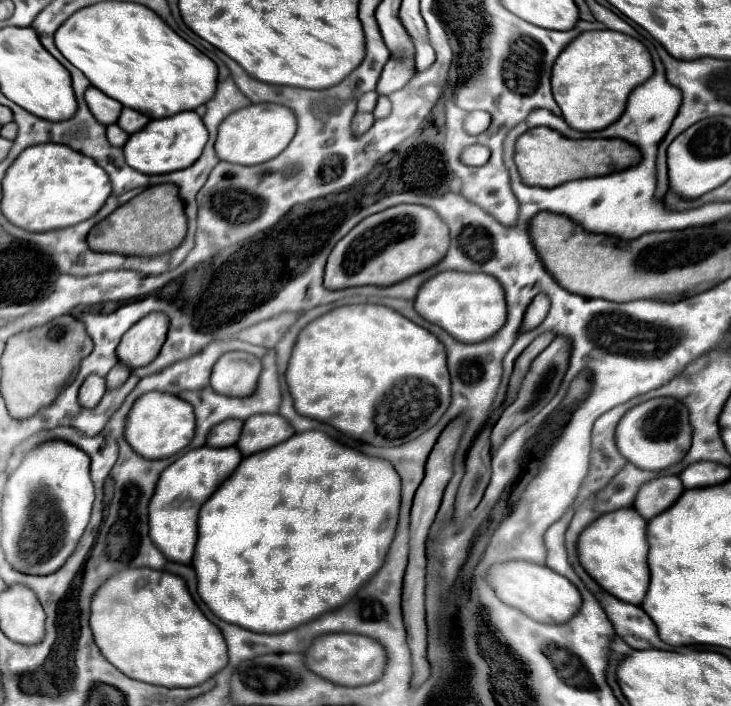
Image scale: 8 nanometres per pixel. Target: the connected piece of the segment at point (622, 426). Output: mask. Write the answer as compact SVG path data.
M657 397L631 407L615 429L619 453L639 469L659 471L677 463L691 445L691 425L685 405L673 397Z

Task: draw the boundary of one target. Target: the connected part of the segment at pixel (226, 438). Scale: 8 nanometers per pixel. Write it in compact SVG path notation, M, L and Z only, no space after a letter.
M223 421L209 431L207 445L209 447L231 447L237 443L243 429L243 421Z

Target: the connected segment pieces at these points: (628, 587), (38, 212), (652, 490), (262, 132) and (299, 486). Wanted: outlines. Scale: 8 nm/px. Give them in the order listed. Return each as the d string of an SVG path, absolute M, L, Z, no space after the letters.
M617 509L597 517L587 525L577 539L577 555L581 567L617 599L639 605L647 593L649 585L649 567L647 567L647 539L645 539L647 521L633 509Z
M59 143L25 149L3 177L3 215L27 231L53 231L93 217L111 195L107 173L89 157Z
M665 475L665 477L655 477L653 481L647 481L641 485L637 491L637 497L633 501L633 507L645 517L651 519L659 513L663 513L677 497L683 493L683 485L679 477L675 475Z
M275 103L249 105L225 117L225 121L219 125L215 153L221 161L227 161L227 163L259 165L277 157L289 145L295 131L297 131L297 119L291 109Z
M321 431L295 433L293 437L289 437L289 441L283 441L273 449L265 449L265 453L253 453L253 457L243 457L241 465L233 471L233 475L227 477L221 483L221 489L217 489L217 493L213 493L213 497L209 497L209 501L205 501L205 505L201 507L197 521L197 545L191 561L197 573L197 593L203 599L203 603L215 613L215 617L219 617L221 621L229 621L233 625L241 625L243 629L251 629L257 633L283 633L299 625L305 625L321 617L323 613L345 605L359 591L359 587L365 581L369 581L373 573L377 573L377 569L385 561L385 555L395 535L399 501L401 501L401 481L393 465L389 465L389 461L367 457L361 451L355 451L329 439Z

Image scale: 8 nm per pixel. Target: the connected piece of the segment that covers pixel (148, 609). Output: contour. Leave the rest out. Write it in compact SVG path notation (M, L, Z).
M133 567L109 577L93 593L89 625L101 655L137 681L195 687L227 665L221 631L197 607L185 581L169 571Z

